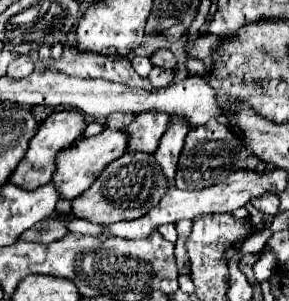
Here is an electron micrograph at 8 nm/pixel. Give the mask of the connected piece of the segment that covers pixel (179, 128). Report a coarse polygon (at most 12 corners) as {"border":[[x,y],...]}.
{"border":[[172,117],[154,153],[170,183],[178,169],[188,121]]}

